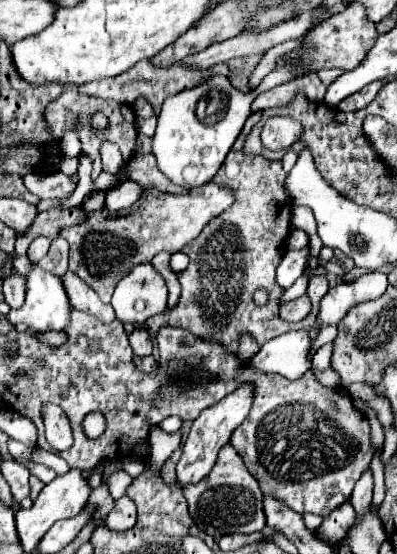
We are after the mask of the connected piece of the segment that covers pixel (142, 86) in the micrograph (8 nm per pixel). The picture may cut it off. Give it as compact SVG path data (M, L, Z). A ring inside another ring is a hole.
M142 60L142 62L138 62L138 66L132 66L124 74L118 74L114 78L104 78L104 80L94 80L94 82L82 84L82 86L78 86L78 92L80 94L98 96L98 98L110 98L110 100L116 100L116 102L122 102L122 104L132 104L136 98L146 98L152 104L154 112L158 114L160 108L162 108L162 102L170 94L176 94L178 90L186 90L190 86L196 86L198 82L210 78L210 74L224 74L224 76L228 76L230 70L226 70L226 64L218 64L214 70L206 70L206 74L186 74L186 70L182 70L180 62L170 66L170 68L158 68L150 60Z

